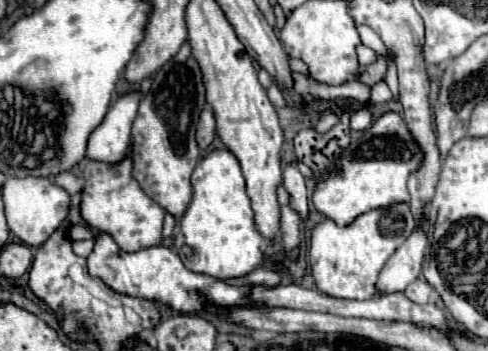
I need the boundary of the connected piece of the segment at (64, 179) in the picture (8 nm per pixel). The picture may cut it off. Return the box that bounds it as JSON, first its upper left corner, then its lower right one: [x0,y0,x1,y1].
[51,171,83,197]

